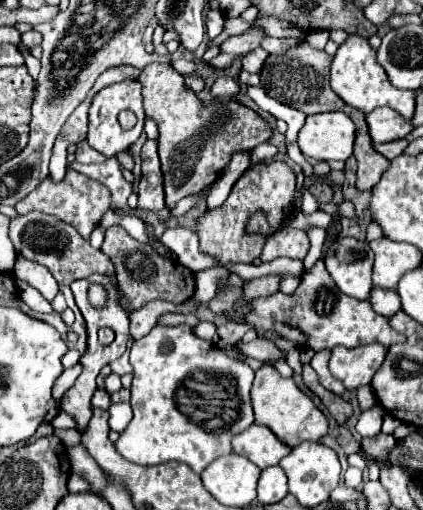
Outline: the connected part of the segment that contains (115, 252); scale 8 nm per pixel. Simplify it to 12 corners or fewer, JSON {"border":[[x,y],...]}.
{"border":[[119,225],[101,251],[139,309],[155,299],[183,303],[193,271],[135,241]]}

